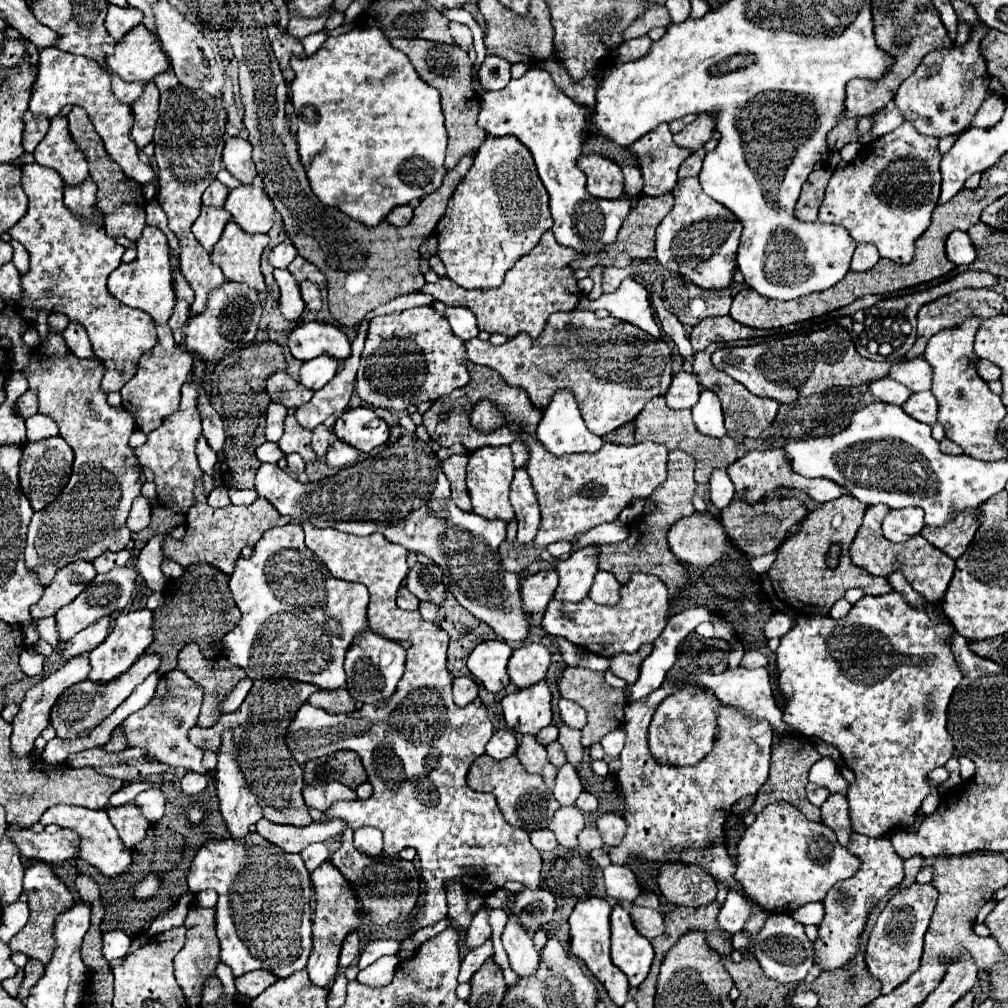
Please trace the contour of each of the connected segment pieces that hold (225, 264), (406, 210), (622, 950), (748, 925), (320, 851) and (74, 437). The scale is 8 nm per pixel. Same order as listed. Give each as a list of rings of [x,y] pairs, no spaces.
[[[233,220],[223,228],[221,240],[211,252],[211,260],[221,266],[227,280],[247,282],[255,290],[265,290],[259,260],[269,244],[267,234],[247,234]]]
[[[399,206],[387,216],[387,222],[393,226],[407,226],[411,222],[411,218],[413,218],[413,208],[411,206]]]
[[[621,904],[611,912],[611,960],[629,978],[629,986],[637,988],[649,974],[653,962],[653,946],[643,938]]]
[[[751,902],[751,908],[753,908],[753,912],[751,912],[749,920],[745,922],[743,930],[753,938],[753,936],[763,928],[763,924],[765,924],[765,920],[767,920],[767,916],[769,916],[769,914],[767,914],[761,906],[757,906],[755,902]]]
[[[309,844],[303,852],[301,852],[305,866],[309,872],[313,872],[319,864],[323,864],[329,858],[329,850],[325,844]]]
[[[49,332],[49,338],[45,346],[37,346],[31,354],[31,364],[25,370],[25,378],[29,380],[29,388],[37,392],[39,396],[39,412],[51,416],[61,432],[61,438],[73,448],[75,462],[73,472],[69,478],[69,484],[63,488],[61,496],[55,498],[47,508],[33,514],[29,532],[27,532],[27,546],[25,546],[25,566],[29,572],[37,574],[39,586],[47,588],[51,580],[55,578],[55,572],[63,566],[87,560],[93,562],[97,556],[105,552],[119,552],[127,548],[131,540],[131,530],[127,528],[127,516],[131,510],[133,500],[141,494],[141,486],[145,484],[145,474],[135,460],[133,448],[127,444],[129,436],[135,432],[135,420],[133,416],[123,408],[113,408],[107,404],[107,394],[101,392],[101,376],[103,376],[103,364],[97,358],[81,360],[77,358],[63,342],[63,338],[57,332]]]

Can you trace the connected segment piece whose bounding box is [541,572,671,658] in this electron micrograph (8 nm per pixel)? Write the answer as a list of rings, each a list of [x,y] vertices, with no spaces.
[[[643,572],[633,574],[627,584],[621,586],[619,594],[621,600],[615,606],[603,606],[593,602],[591,598],[583,598],[581,602],[551,600],[541,626],[547,634],[567,638],[569,642],[605,658],[617,656],[621,652],[637,652],[641,646],[653,644],[661,636],[669,620],[671,596],[667,586],[657,576]]]

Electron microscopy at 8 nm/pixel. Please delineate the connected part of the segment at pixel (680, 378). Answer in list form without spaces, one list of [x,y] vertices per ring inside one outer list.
[[[685,370],[673,374],[673,382],[665,394],[667,406],[673,410],[683,410],[683,408],[693,408],[699,400],[701,386],[697,378]]]

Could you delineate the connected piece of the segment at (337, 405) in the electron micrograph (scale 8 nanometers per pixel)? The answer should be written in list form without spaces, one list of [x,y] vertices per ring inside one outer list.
[[[363,324],[363,328],[359,328],[357,340],[351,344],[351,350],[353,350],[351,360],[345,360],[341,364],[339,372],[335,374],[335,378],[325,388],[315,392],[307,404],[303,404],[301,408],[295,410],[295,418],[299,420],[299,424],[303,428],[313,430],[315,426],[323,424],[323,420],[327,416],[341,414],[347,408],[351,392],[353,392],[353,384],[355,384],[355,372],[359,368],[359,356],[363,350],[365,334],[367,334],[367,324]]]

